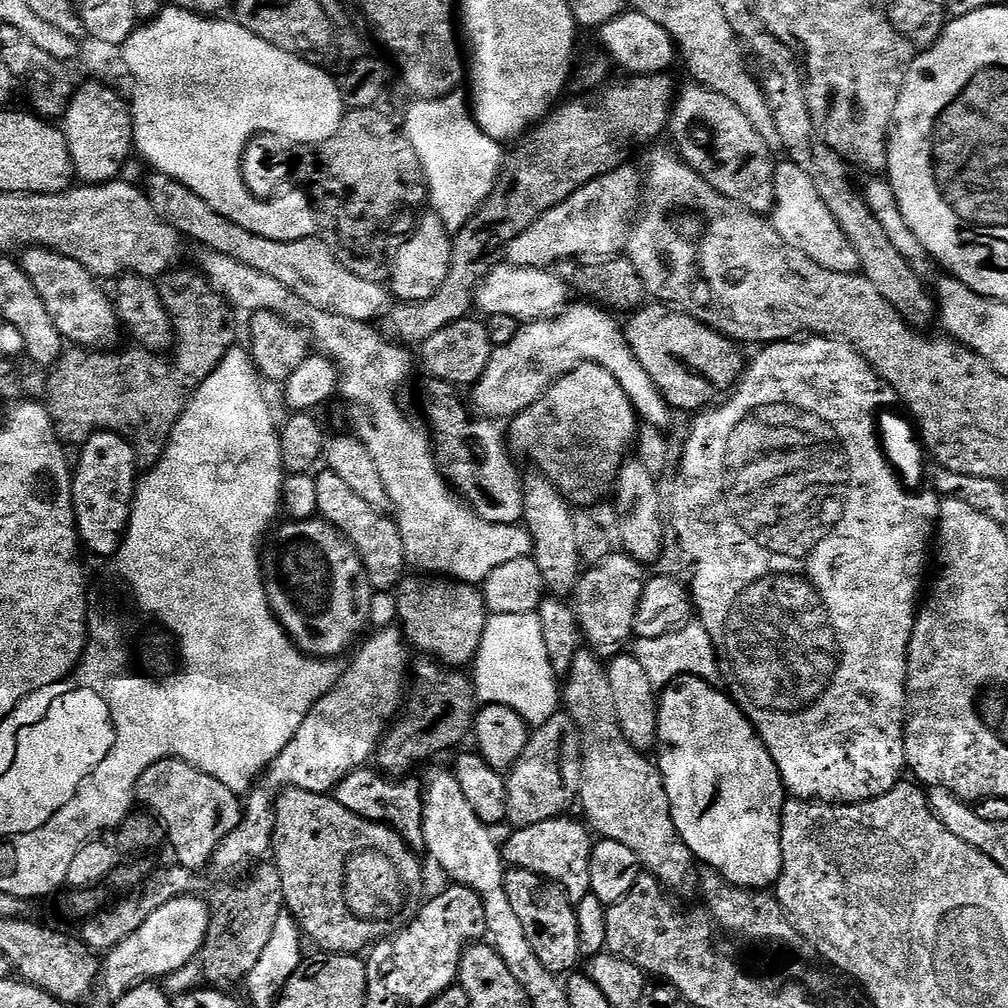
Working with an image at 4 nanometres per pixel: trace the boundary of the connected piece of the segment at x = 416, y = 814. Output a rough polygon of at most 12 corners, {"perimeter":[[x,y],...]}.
{"perimeter":[[355,768],[334,799],[425,851],[421,785]]}

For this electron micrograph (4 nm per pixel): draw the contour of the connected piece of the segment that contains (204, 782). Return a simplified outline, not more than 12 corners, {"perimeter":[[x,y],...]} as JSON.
{"perimeter":[[181,760],[150,766],[136,799],[175,863],[209,867],[239,826],[237,793]]}

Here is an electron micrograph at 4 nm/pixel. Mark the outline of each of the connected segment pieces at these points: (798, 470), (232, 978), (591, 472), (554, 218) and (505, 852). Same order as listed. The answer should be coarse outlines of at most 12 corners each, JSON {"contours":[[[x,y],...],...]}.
{"contours":[[[761,347],[684,444],[670,524],[789,797],[906,772],[942,500],[894,389]],[[275,863],[215,909],[202,961],[246,980],[286,910]],[[579,363],[506,440],[569,505],[613,495],[638,417]],[[621,166],[536,217],[514,268],[616,258],[642,204]],[[569,818],[515,829],[511,867],[558,884],[574,906],[592,891],[594,836]]]}

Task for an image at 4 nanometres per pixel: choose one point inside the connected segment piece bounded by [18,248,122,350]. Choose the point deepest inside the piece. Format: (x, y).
(82, 313)

